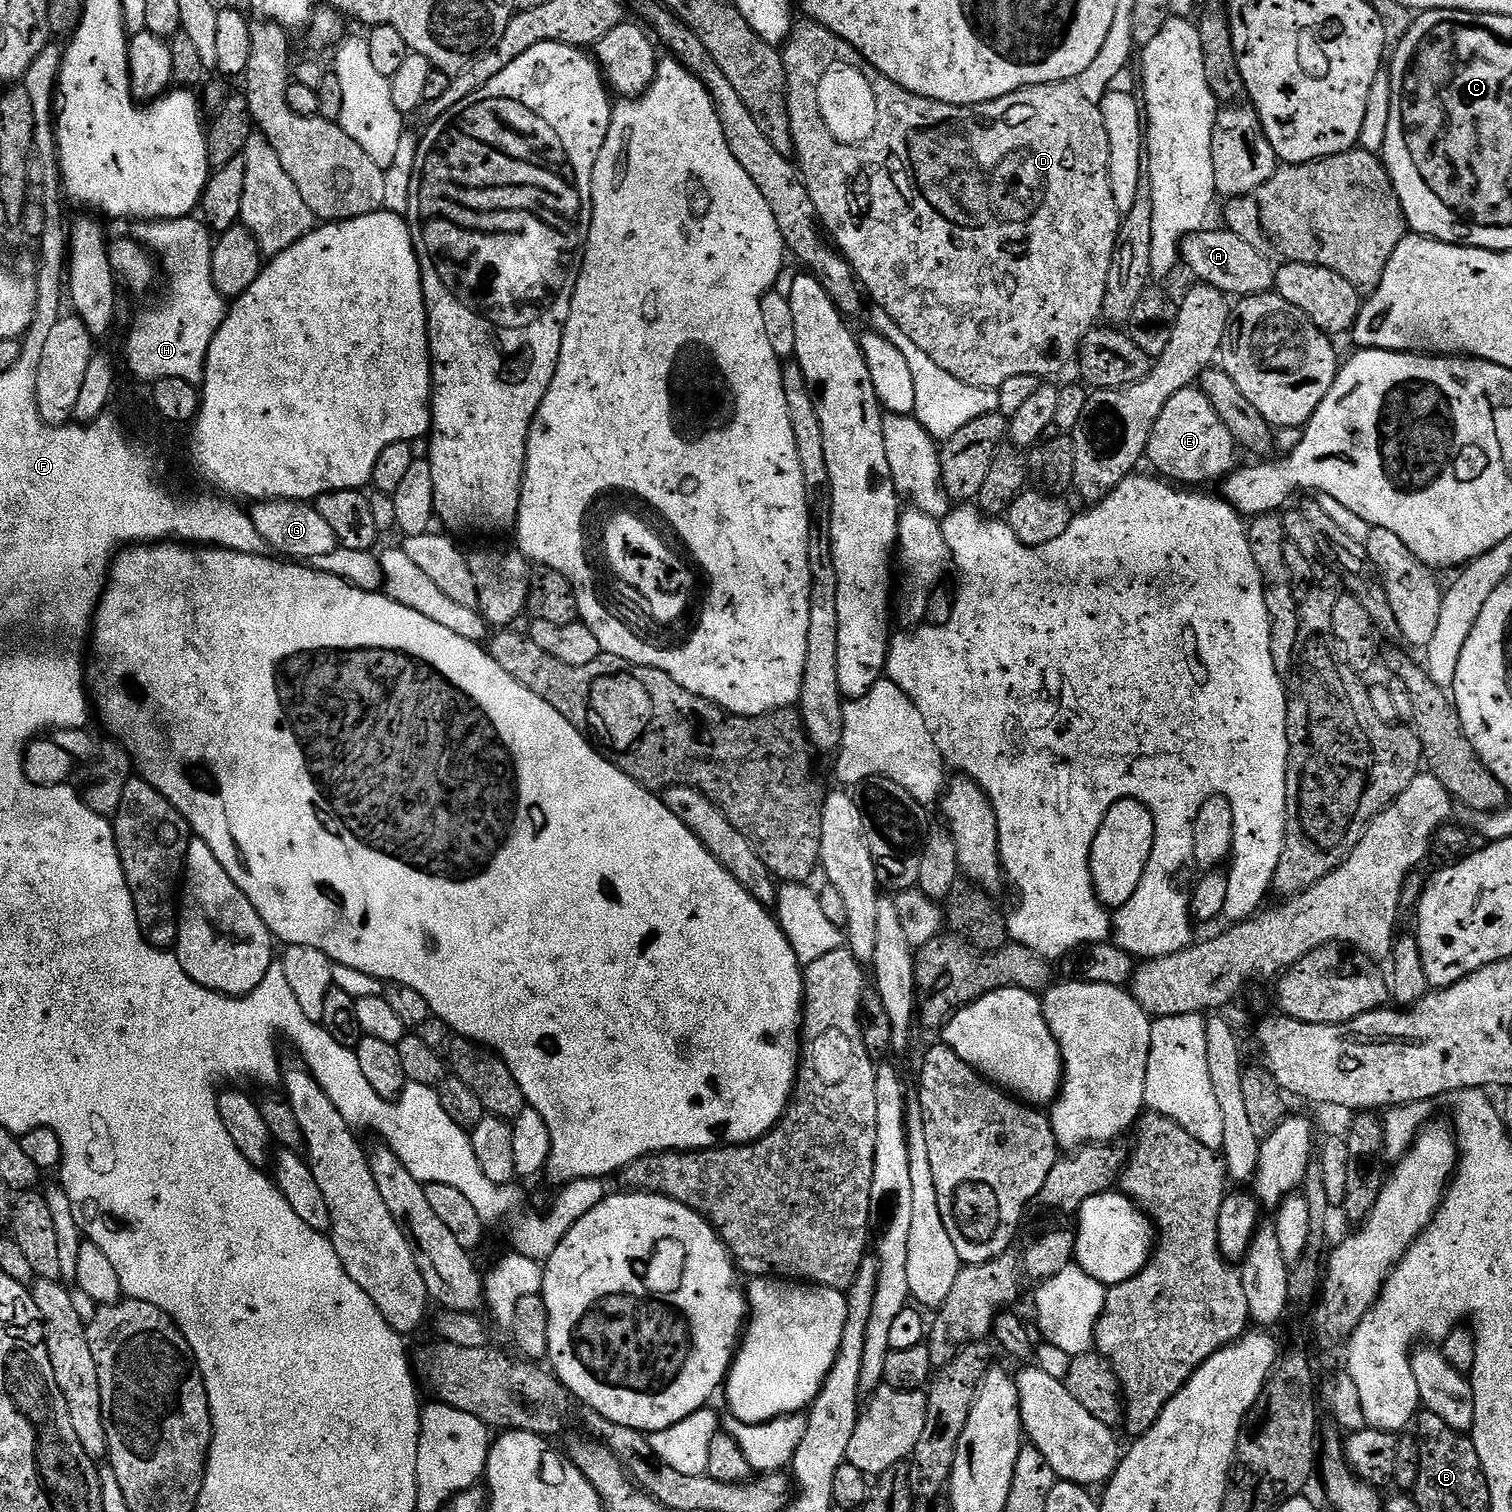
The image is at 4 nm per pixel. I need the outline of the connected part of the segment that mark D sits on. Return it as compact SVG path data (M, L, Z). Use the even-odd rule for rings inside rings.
M805 19L803 23L797 23L793 27L792 33L788 35L788 39L782 48L786 82L788 83L788 113L790 114L790 134L792 135L794 160L798 165L800 179L803 180L806 190L810 194L810 202L814 202L814 210L823 231L831 239L832 236L836 239L837 245L835 244L835 247L840 255L848 261L849 266L852 267L855 279L862 285L863 291L869 297L872 295L876 299L874 301L875 307L882 308L886 314L890 314L890 318L896 325L910 338L914 338L914 346L918 346L918 350L930 354L930 358L934 358L934 362L938 362L938 366L942 366L942 370L946 370L946 374L954 374L954 378L958 378L958 382L966 382L966 386L998 390L1002 386L1002 382L1007 382L1010 378L1018 378L1018 374L1052 378L1048 376L1062 371L1071 360L1073 363L1077 359L1080 343L1084 341L1085 334L1097 327L1104 311L1106 278L1110 274L1110 262L1116 249L1116 235L1120 229L1122 219L1118 206L1114 206L1114 190L1110 190L1110 174L1108 173L1108 167L1110 166L1110 138L1106 134L1106 122L1102 122L1099 104L1088 101L1082 95L1082 90L1078 90L1075 82L1066 80L1020 88L1016 92L1011 92L1002 98L991 100L985 104L943 104L942 102L934 102L930 98L910 94L906 90L902 90L902 86L890 82L890 78L886 78L881 72L874 70L874 66L870 66L870 62L866 62L866 58L862 58L862 54L858 54L858 50L854 46L850 46L850 42L838 38L838 34L826 30L826 26L815 24L809 19ZM832 128L840 128L840 132L844 136L839 136Z

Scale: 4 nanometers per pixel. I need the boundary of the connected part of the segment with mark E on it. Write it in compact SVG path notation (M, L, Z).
M1193 386L1178 390L1174 398L1162 406L1162 414L1158 414L1158 422L1154 422L1154 430L1150 434L1146 460L1157 468L1155 471L1165 481L1180 486L1200 486L1196 484L1223 481L1237 467L1236 452L1236 439L1230 430L1226 430L1222 418L1218 418L1218 410L1214 410L1205 392Z

